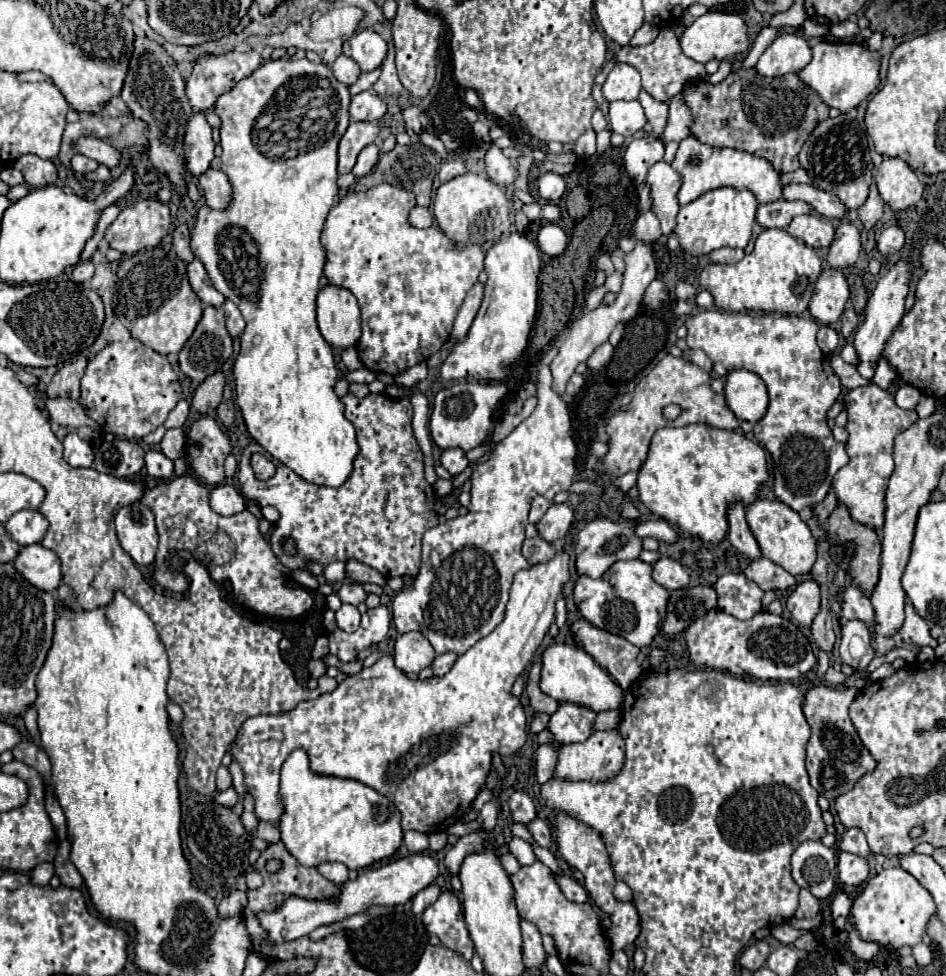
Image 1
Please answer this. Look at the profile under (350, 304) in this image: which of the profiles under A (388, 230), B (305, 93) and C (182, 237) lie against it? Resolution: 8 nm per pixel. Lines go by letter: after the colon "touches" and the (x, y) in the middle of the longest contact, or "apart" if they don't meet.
A: touches (358, 307)
B: touches (318, 326)
C: apart

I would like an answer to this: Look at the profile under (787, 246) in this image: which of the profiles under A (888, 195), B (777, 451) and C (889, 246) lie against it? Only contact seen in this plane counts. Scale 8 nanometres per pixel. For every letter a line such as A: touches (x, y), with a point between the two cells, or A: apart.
A: apart
B: touches (758, 313)
C: apart

